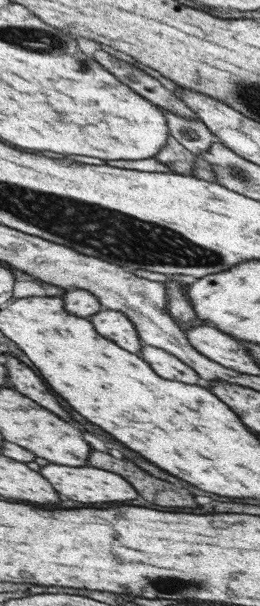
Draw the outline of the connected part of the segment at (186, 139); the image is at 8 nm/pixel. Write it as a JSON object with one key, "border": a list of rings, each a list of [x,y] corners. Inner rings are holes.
{"border":[[[160,108],[160,110],[166,118],[170,136],[175,137],[193,154],[199,155],[203,151],[208,151],[210,146],[217,140],[202,120],[185,118],[164,108]]]}

